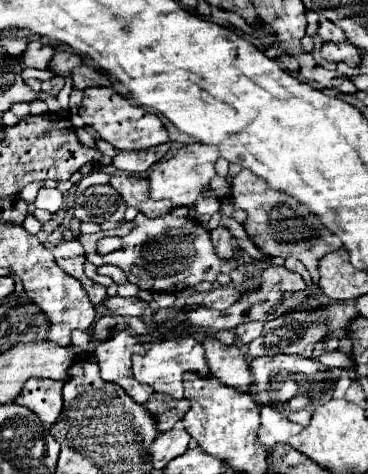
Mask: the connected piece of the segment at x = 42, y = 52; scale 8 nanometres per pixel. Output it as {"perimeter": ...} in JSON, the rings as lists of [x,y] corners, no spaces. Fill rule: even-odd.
{"perimeter":[[[33,41],[33,43],[29,43],[27,51],[23,53],[23,63],[27,67],[35,67],[35,69],[49,69],[51,55],[55,55],[55,49],[51,45]]]}

